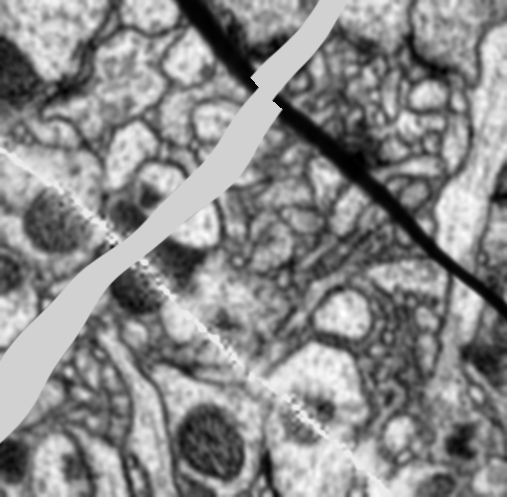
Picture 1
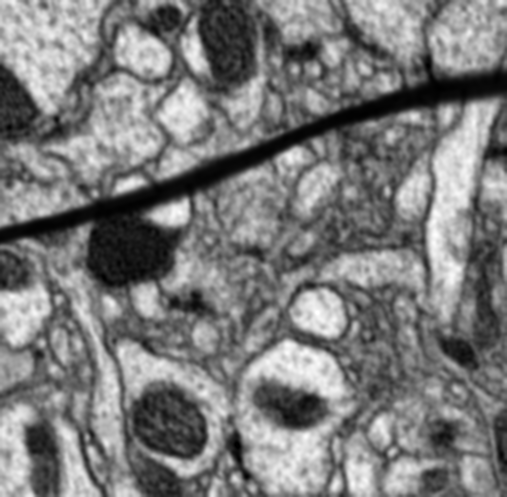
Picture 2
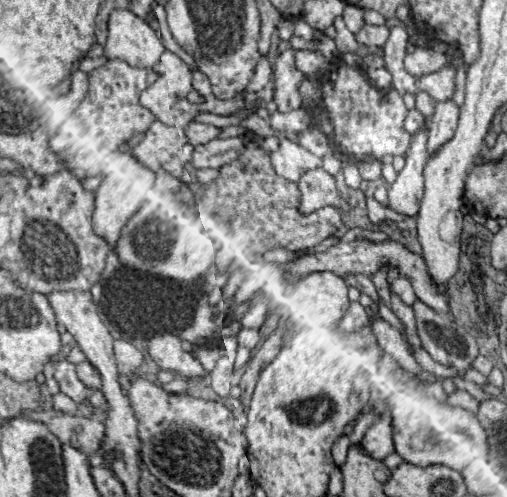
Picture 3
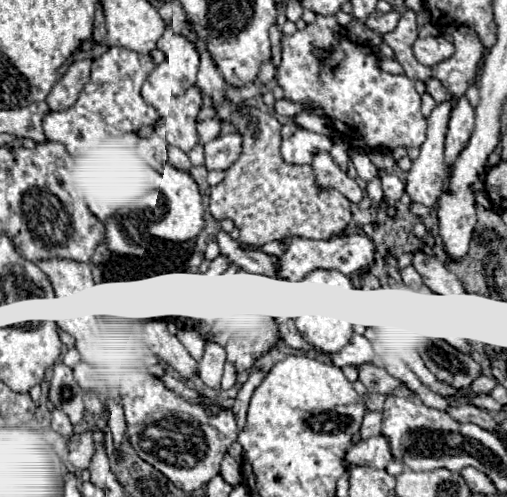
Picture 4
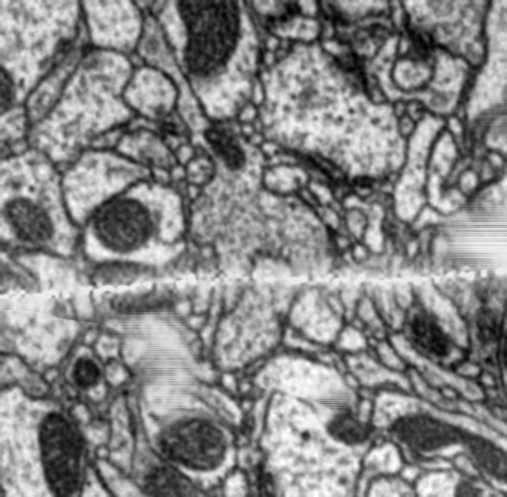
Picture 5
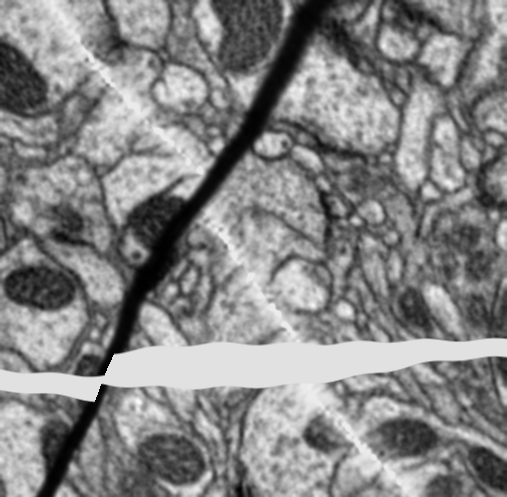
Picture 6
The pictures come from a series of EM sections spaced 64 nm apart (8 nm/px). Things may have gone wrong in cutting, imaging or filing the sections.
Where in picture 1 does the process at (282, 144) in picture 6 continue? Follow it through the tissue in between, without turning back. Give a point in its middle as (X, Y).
(324, 174)

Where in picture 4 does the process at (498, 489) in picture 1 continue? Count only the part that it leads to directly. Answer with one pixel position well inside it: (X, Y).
(480, 484)

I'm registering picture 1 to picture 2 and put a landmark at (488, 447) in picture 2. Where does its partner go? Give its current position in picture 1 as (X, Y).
(504, 448)

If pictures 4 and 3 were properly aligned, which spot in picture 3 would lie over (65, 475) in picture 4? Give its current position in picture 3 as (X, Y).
(70, 458)

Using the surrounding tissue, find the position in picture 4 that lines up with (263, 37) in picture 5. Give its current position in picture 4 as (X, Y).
(282, 4)

